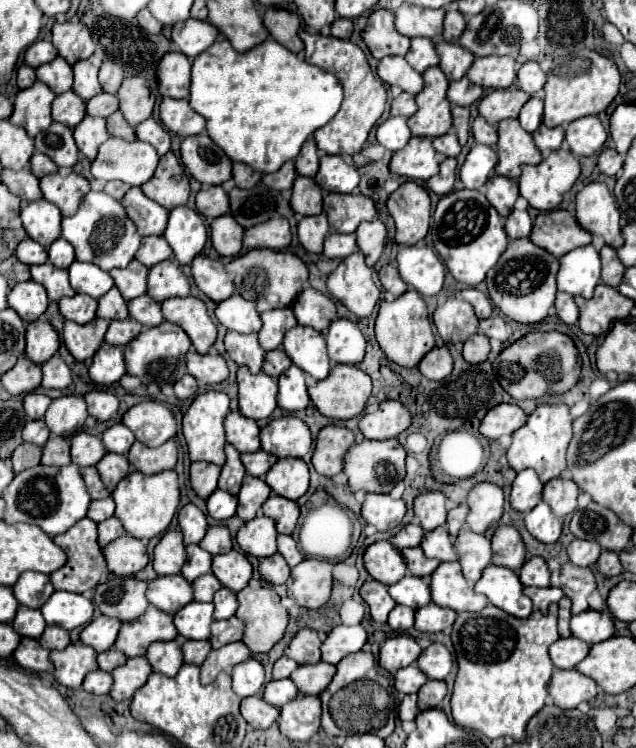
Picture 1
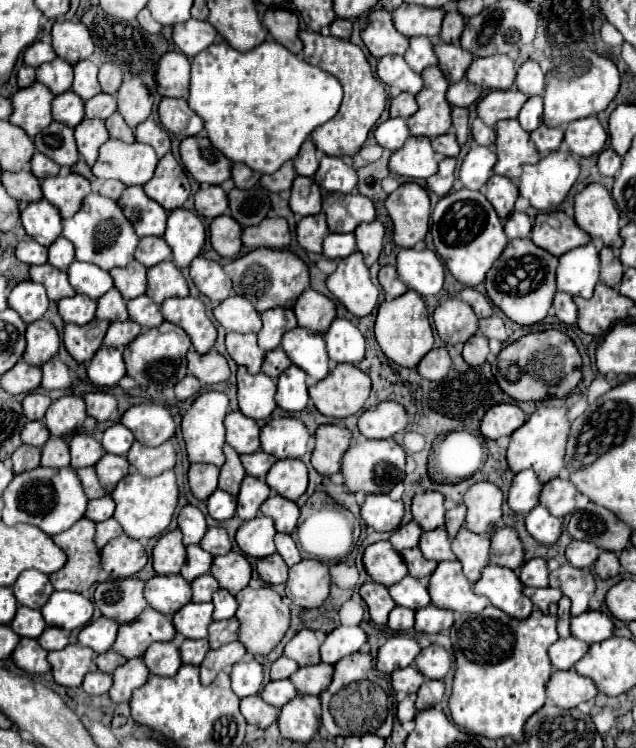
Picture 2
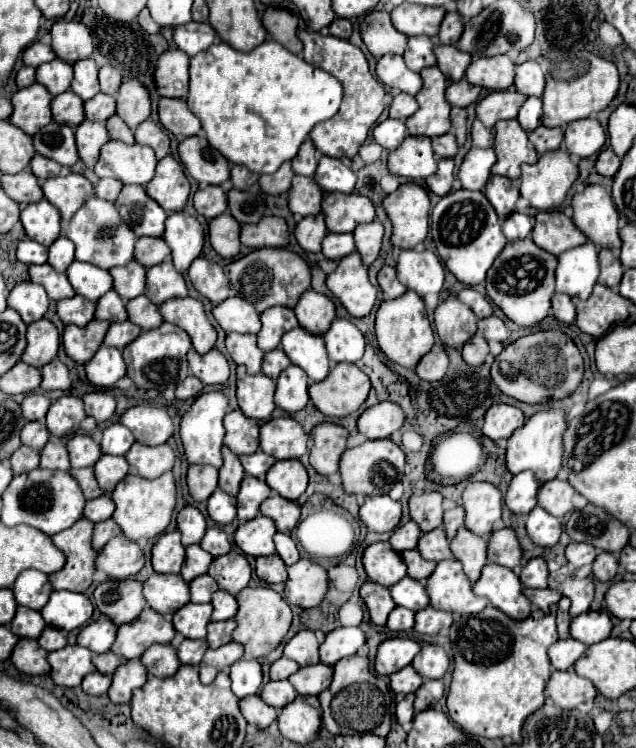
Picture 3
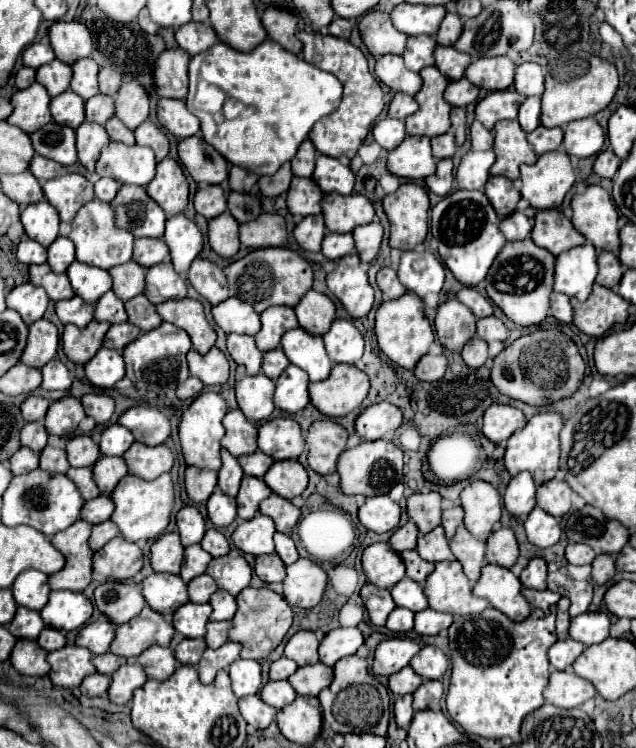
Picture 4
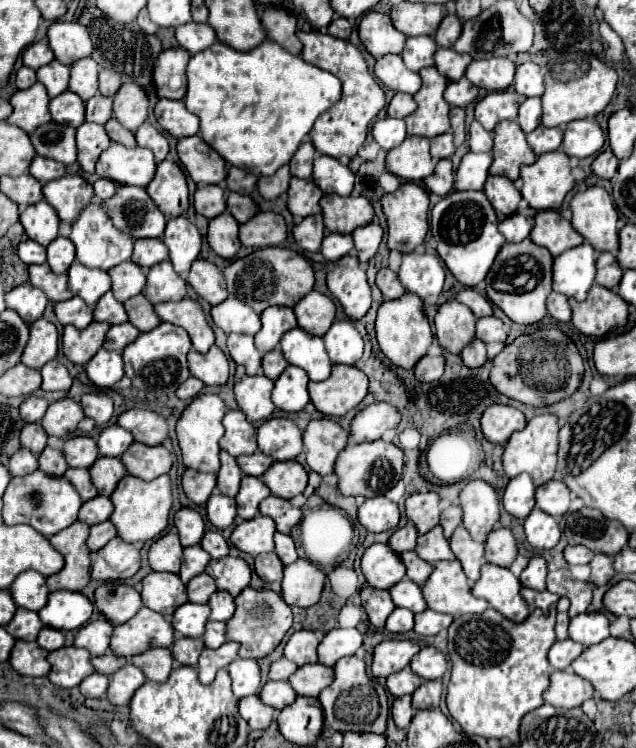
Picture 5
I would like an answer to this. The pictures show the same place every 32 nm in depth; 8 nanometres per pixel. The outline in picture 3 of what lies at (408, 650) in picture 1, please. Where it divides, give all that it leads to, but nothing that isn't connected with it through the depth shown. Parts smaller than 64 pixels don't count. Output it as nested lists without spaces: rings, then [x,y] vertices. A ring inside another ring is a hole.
[[[388,638],[378,646],[374,670],[380,676],[390,676],[412,662],[412,658],[420,652],[420,644],[410,638]]]

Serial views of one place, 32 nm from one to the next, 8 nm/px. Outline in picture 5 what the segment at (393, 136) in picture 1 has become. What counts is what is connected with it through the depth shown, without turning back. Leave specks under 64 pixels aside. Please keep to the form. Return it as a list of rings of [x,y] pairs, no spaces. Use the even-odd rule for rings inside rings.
[[[396,118],[378,120],[372,126],[372,136],[382,150],[392,150],[406,138],[406,124],[404,120],[396,120]]]

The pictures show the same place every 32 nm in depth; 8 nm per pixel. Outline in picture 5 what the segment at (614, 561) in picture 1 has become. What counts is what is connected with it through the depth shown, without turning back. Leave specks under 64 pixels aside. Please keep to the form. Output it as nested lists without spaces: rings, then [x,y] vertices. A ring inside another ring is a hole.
[[[596,554],[590,562],[592,574],[590,574],[590,582],[596,586],[604,586],[610,582],[610,578],[614,576],[614,568],[612,568],[612,558],[606,554]]]

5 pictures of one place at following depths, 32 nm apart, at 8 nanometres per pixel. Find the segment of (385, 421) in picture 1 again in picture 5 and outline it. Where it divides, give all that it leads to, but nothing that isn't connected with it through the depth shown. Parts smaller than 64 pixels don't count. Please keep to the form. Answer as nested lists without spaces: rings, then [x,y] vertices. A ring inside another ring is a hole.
[[[388,402],[370,404],[360,410],[350,422],[350,436],[354,442],[378,440],[386,434],[386,430],[394,430],[400,422],[400,414]]]

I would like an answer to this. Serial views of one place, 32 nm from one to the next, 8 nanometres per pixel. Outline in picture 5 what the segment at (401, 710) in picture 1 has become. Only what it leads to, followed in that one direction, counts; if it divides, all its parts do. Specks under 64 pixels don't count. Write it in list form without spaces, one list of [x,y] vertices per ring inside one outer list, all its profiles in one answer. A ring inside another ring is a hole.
[[[404,696],[404,698],[396,698],[392,704],[392,718],[398,728],[406,728],[414,716],[410,700],[412,700],[410,696]]]

